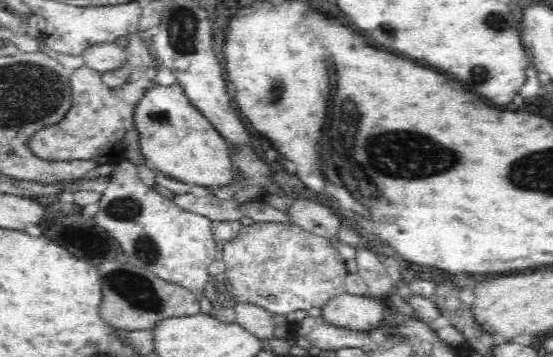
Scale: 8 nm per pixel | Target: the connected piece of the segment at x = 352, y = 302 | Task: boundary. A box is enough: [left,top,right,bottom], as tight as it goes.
[322,295,387,333]

